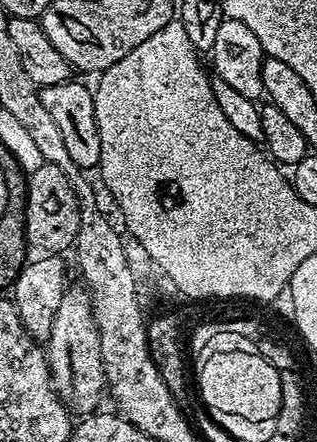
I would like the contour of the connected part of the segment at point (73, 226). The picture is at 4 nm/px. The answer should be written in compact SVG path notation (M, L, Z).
M42 164L34 172L28 173L26 186L26 239L28 247L41 254L65 254L72 249L77 242L79 234L79 218L81 217L81 204L77 201L77 195L73 193L73 187L69 184L67 174L59 170L59 166Z

